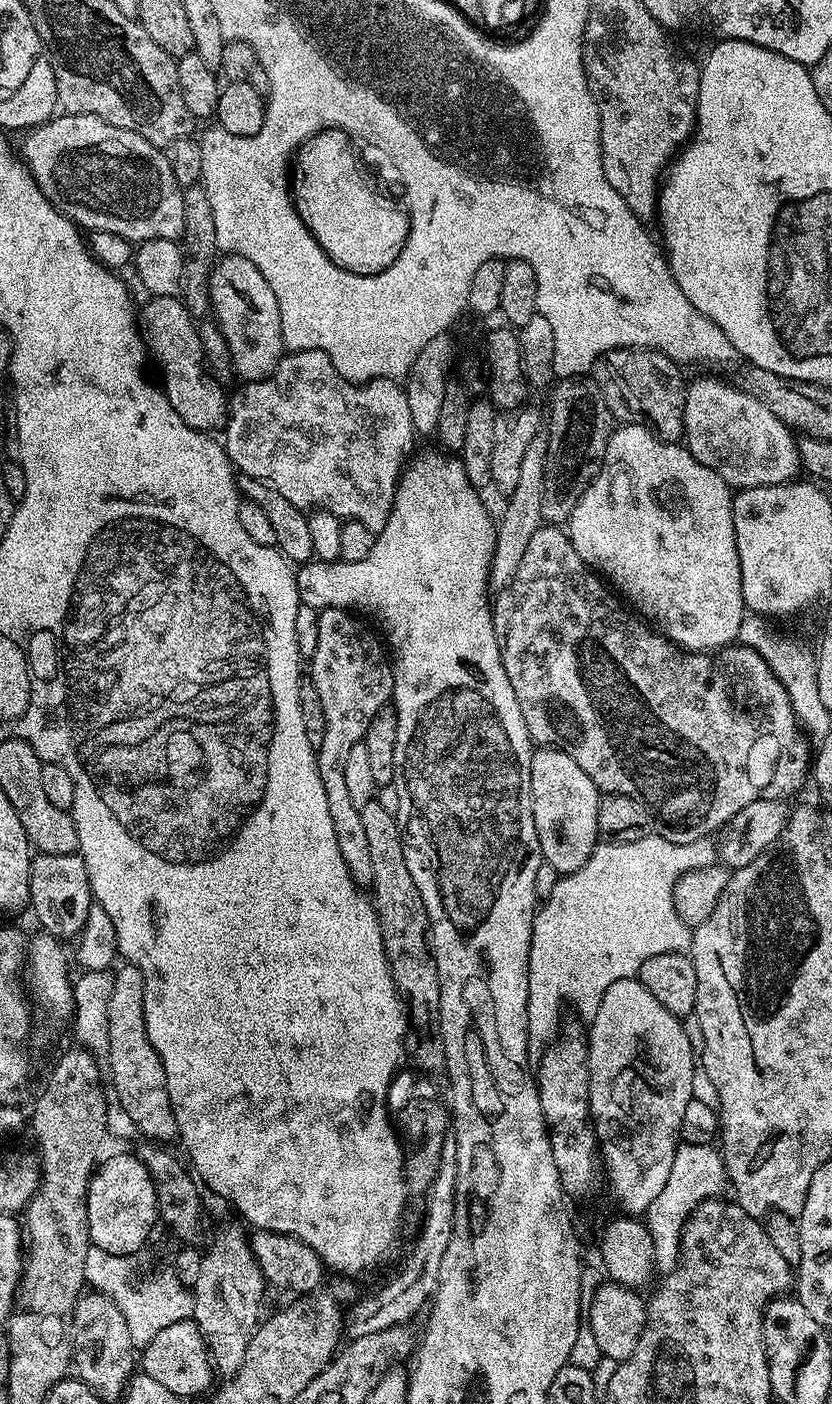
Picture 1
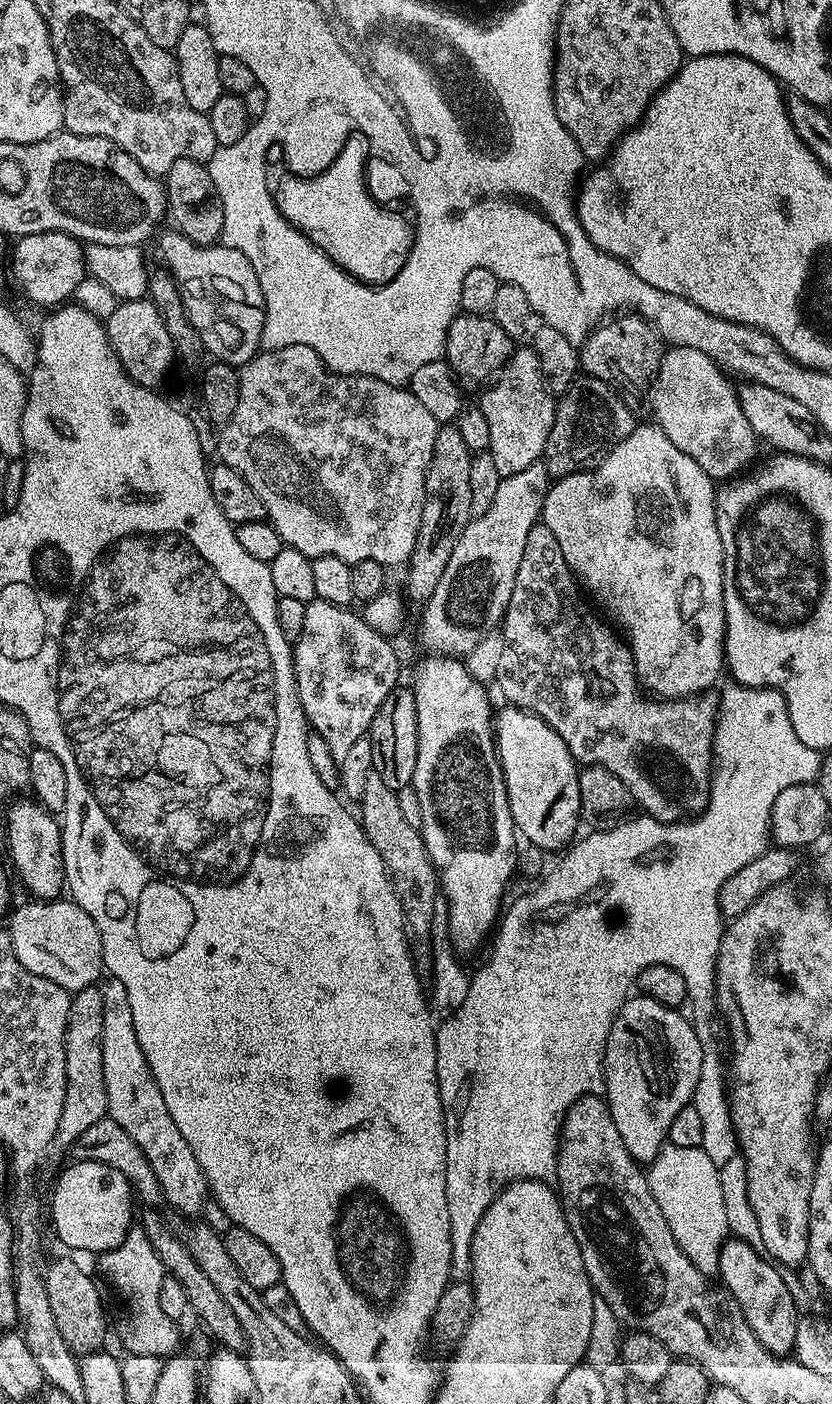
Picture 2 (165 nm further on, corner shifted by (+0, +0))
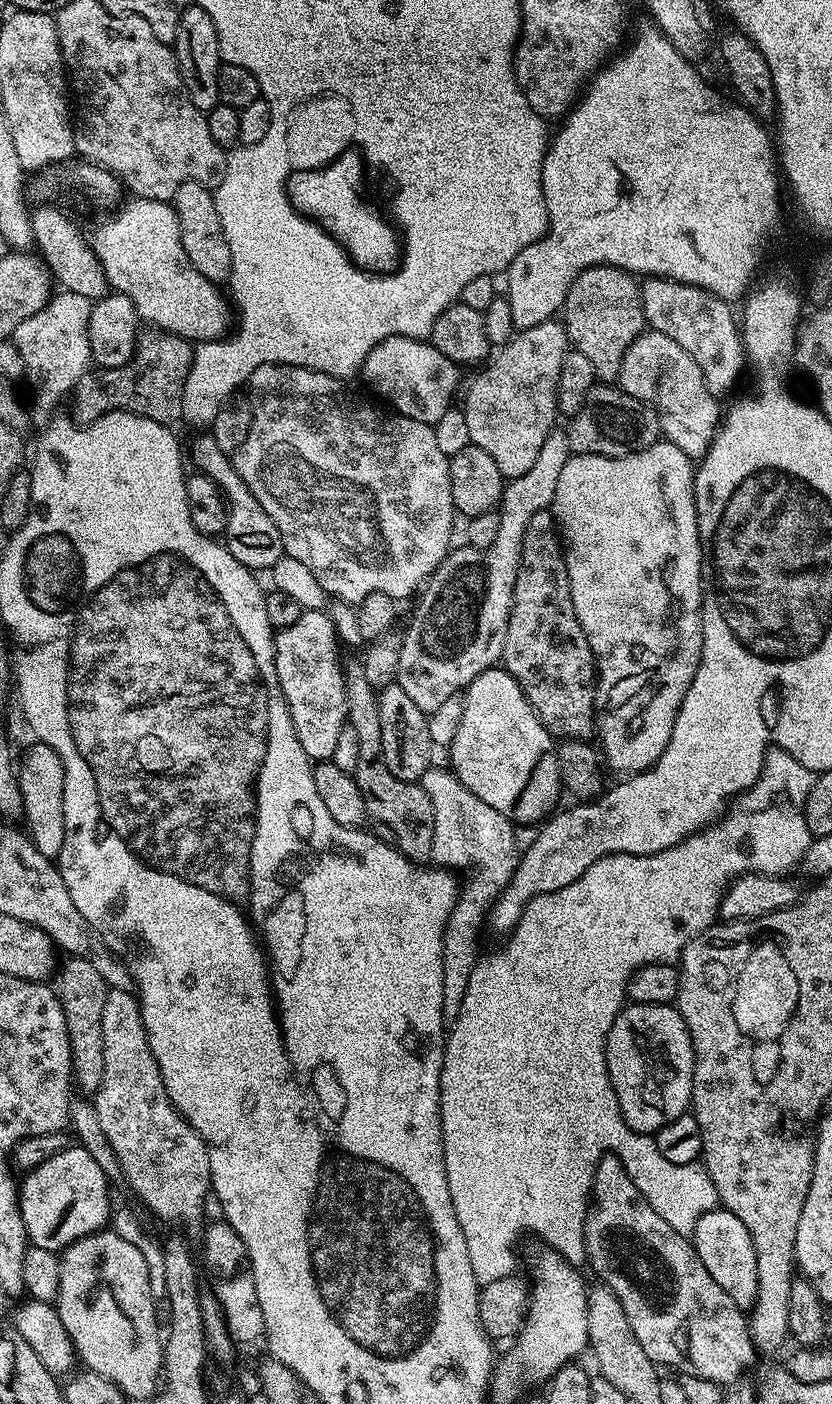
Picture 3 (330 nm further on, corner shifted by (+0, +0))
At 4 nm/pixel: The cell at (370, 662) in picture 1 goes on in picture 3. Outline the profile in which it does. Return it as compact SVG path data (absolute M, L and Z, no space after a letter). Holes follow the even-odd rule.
M305 610L294 622L294 626L279 629L274 636L274 666L278 670L278 682L288 704L290 718L294 722L294 734L298 734L298 742L302 742L302 750L306 750L308 759L313 762L331 760L334 754L338 734L342 734L348 718L346 706L346 682L344 681L344 664L340 660L342 644L337 639L334 622L324 610Z

